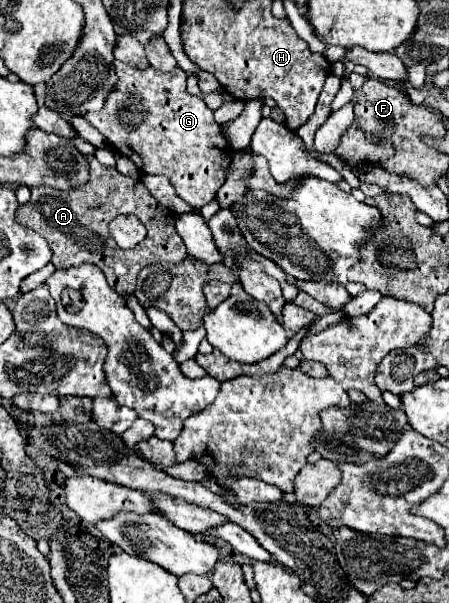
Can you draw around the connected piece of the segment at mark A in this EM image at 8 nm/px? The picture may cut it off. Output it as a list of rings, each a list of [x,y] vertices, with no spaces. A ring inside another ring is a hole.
[[[85,155],[87,163],[89,163],[89,181],[83,185],[83,187],[73,187],[71,191],[59,191],[55,187],[31,187],[31,199],[19,207],[17,211],[17,223],[23,225],[23,227],[29,227],[33,231],[37,231],[51,247],[53,251],[53,259],[51,263],[57,267],[57,269],[69,269],[73,265],[81,265],[81,263],[91,263],[95,267],[99,267],[109,283],[109,287],[115,291],[115,293],[125,293],[125,295],[131,295],[133,289],[135,289],[135,281],[137,281],[137,273],[151,265],[151,263],[157,263],[157,261],[171,261],[171,263],[181,263],[185,257],[187,257],[187,249],[183,247],[183,241],[181,237],[177,235],[175,231],[175,213],[169,211],[167,207],[163,207],[149,191],[147,187],[139,181],[139,179],[131,179],[131,177],[125,177],[121,175],[115,167],[105,167],[101,165],[93,155]],[[121,213],[133,213],[139,217],[139,221],[147,227],[147,237],[145,241],[142,241],[135,248],[129,249],[129,251],[123,251],[119,249],[117,245],[111,249],[111,243],[113,237],[109,235],[109,221],[115,219],[117,215]]]

